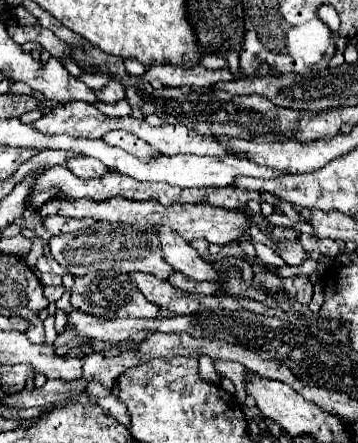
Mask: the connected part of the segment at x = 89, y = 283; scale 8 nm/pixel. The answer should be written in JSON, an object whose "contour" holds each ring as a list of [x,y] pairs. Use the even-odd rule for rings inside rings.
{"contour":[[[105,270],[105,272],[89,272],[85,276],[77,276],[75,284],[71,288],[71,308],[91,314],[91,316],[101,316],[101,318],[157,318],[159,316],[159,306],[151,304],[145,300],[131,284],[129,274],[115,272],[115,270]]]}

